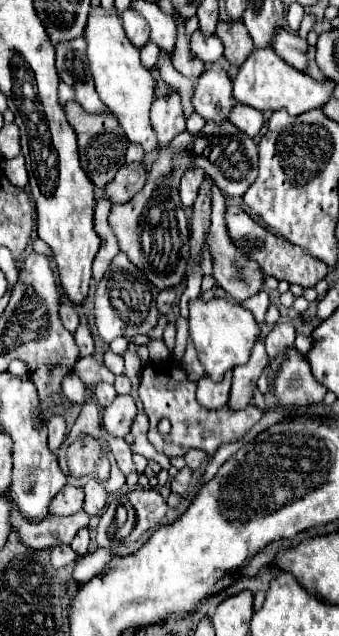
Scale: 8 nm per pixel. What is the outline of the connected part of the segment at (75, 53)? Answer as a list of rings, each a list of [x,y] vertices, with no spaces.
[[[70,39],[70,43],[58,43],[56,47],[56,69],[64,83],[72,85],[76,91],[76,101],[88,113],[110,113],[100,101],[90,67],[86,63],[86,39]]]

